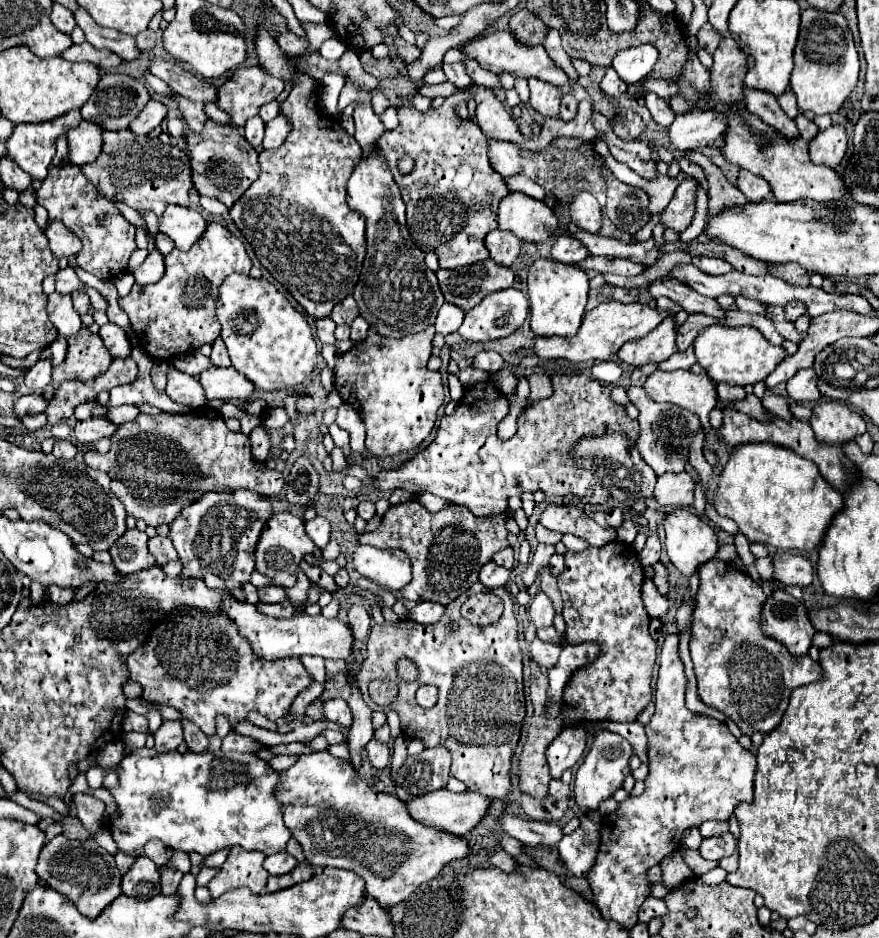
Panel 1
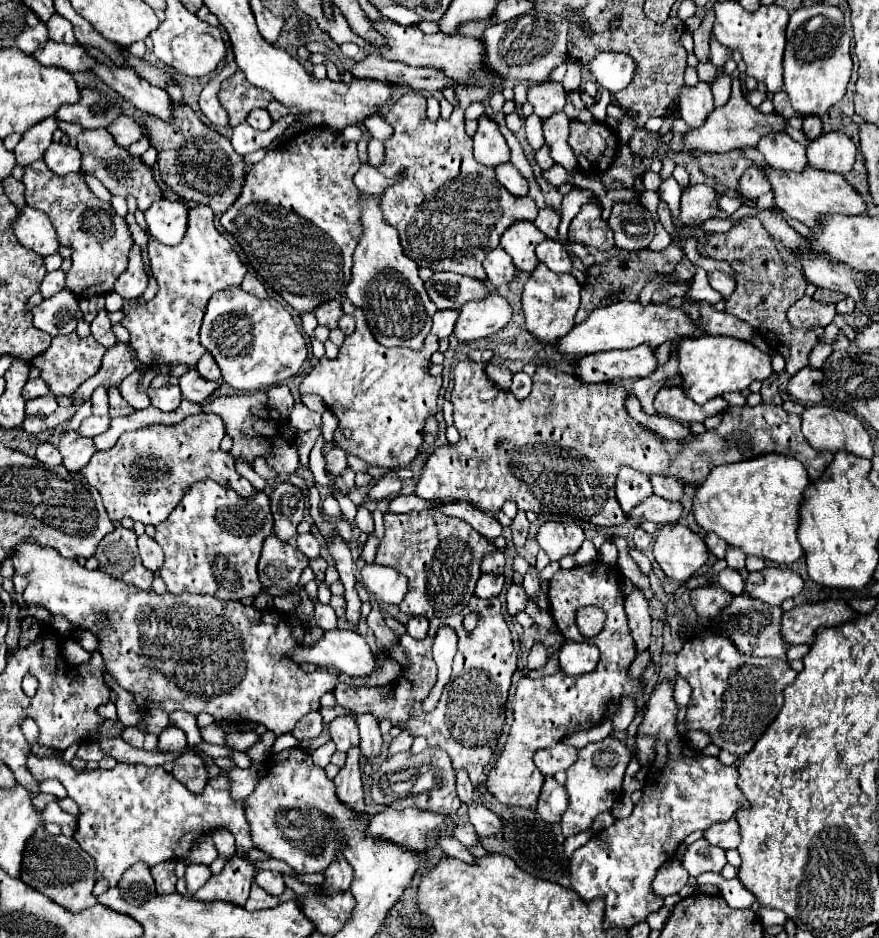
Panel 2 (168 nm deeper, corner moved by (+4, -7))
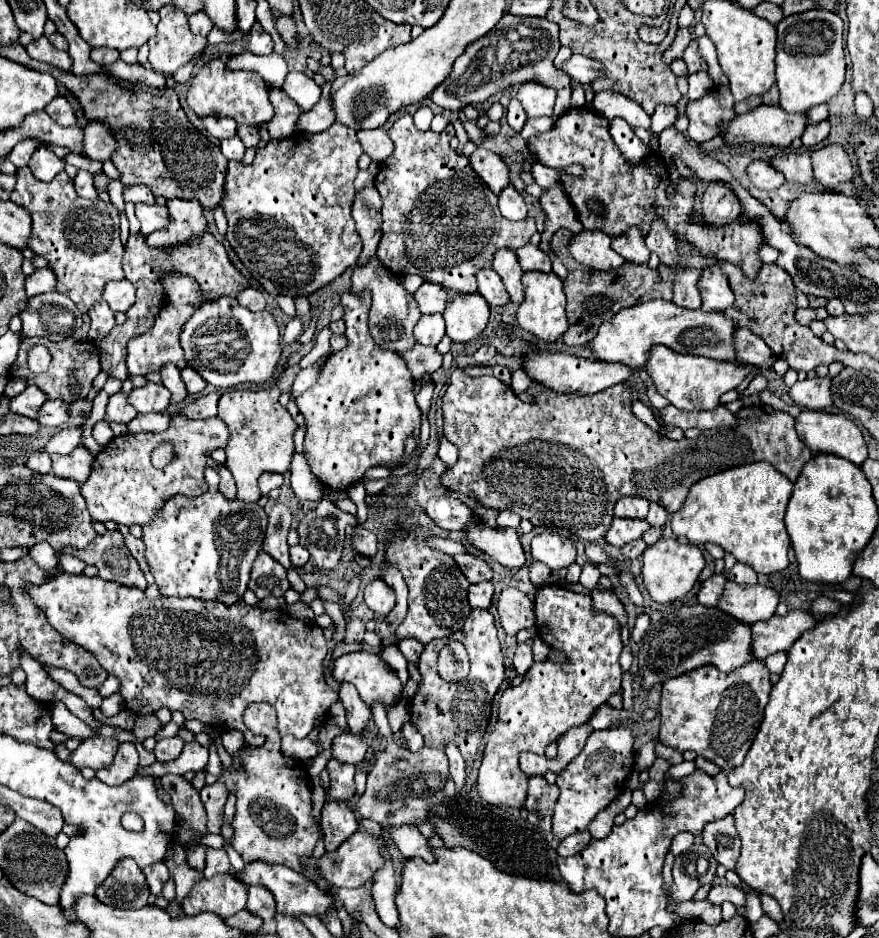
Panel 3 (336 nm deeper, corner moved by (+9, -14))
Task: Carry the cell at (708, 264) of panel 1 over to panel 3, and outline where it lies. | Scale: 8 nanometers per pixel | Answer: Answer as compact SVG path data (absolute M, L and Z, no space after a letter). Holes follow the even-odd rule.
M717 264L707 266L699 278L699 292L703 298L703 312L719 312L733 304L733 292L725 274Z

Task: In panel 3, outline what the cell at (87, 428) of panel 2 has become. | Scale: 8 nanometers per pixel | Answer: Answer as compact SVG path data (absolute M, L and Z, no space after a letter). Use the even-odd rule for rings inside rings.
M65 428L47 442L45 450L49 454L71 454L77 446L83 446L83 428Z

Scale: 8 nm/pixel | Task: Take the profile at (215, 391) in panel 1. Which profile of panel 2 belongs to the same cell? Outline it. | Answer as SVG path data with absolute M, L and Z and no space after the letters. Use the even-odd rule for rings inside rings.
M188 369L180 379L178 379L178 385L182 389L182 397L188 399L188 401L194 401L194 403L202 403L206 401L214 389L218 389L218 383L216 381L206 381L198 375L196 369Z

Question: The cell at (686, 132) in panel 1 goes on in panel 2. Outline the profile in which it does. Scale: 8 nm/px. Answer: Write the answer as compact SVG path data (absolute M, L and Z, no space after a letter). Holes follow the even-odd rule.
M734 79L730 101L726 105L722 105L722 107L716 107L702 127L690 129L690 133L686 133L686 137L684 137L684 143L686 143L686 149L690 149L690 151L726 153L726 151L732 151L732 149L756 147L758 141L764 135L784 131L784 125L786 125L786 119L780 113L762 115L758 109L748 105L748 101L744 99L744 95L742 95L742 91L738 87L738 79Z

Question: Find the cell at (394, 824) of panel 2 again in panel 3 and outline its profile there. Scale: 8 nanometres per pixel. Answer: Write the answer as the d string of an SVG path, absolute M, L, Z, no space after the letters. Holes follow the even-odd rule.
M359 830L355 832L351 838L347 838L335 852L331 854L325 854L323 858L307 858L307 872L309 872L309 878L313 880L313 872L319 868L321 874L325 876L325 880L333 886L339 886L339 888L359 888L359 886L365 886L373 880L375 872L381 870L385 866L385 856L381 854L381 850L387 848L387 838L383 836L373 836L365 830Z

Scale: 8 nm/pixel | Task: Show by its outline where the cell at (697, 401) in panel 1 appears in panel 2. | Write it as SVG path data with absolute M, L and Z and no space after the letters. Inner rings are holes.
M662 387L654 399L654 409L674 421L680 423L692 423L692 421L704 421L710 415L724 413L728 409L728 401L724 397L714 397L704 405L696 405L694 401L686 399L682 395L680 387Z

